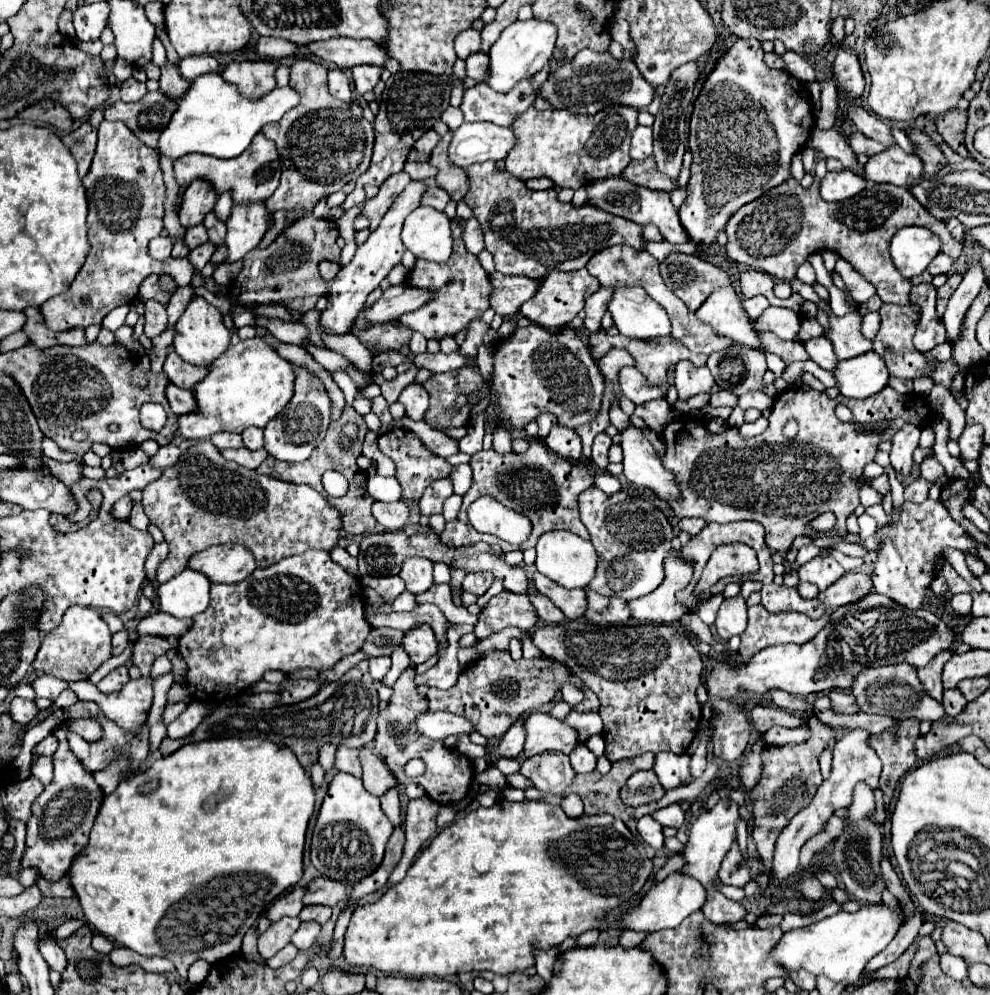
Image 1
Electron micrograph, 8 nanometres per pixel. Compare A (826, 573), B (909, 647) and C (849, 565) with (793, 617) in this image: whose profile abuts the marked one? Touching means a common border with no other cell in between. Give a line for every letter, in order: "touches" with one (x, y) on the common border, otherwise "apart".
A: apart
B: touches (789, 642)
C: apart

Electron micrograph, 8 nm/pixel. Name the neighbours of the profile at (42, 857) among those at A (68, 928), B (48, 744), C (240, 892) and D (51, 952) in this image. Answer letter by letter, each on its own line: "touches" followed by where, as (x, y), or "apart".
A: apart
B: touches (56, 747)
C: touches (88, 837)
D: apart

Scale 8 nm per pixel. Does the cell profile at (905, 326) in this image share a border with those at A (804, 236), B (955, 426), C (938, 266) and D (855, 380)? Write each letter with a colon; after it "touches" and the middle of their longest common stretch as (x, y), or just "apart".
A: touches (896, 304)
B: touches (943, 385)
C: apart
D: touches (882, 360)

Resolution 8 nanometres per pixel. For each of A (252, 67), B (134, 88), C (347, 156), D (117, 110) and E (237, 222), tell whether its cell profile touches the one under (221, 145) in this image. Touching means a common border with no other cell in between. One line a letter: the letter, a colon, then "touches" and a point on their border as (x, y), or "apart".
A: touches (242, 93)
B: apart
C: touches (287, 110)
D: touches (167, 124)
E: apart

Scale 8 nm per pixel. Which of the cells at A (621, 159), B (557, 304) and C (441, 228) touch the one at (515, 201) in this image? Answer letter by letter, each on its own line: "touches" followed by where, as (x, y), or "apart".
A: touches (514, 175)
B: touches (562, 271)
C: apart

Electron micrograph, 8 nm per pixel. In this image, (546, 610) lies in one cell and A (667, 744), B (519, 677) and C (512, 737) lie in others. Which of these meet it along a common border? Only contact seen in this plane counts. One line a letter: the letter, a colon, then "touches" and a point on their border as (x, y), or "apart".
A: touches (555, 623)
B: apart
C: apart

